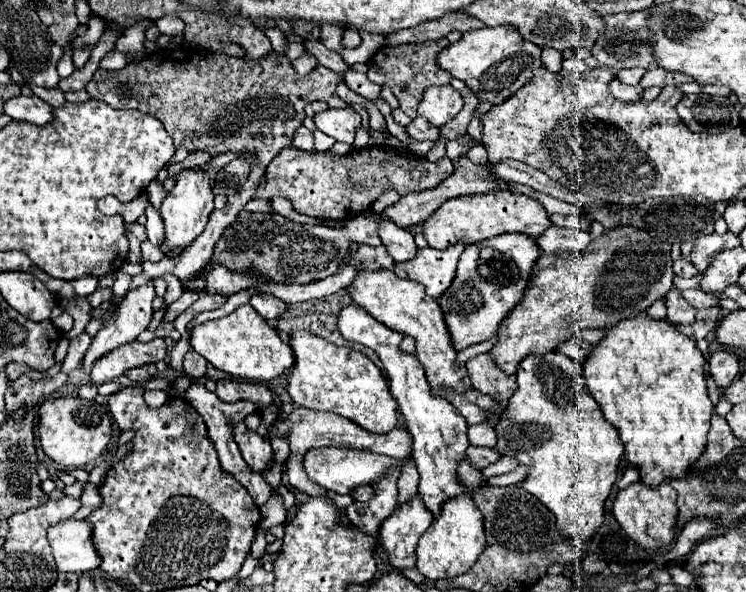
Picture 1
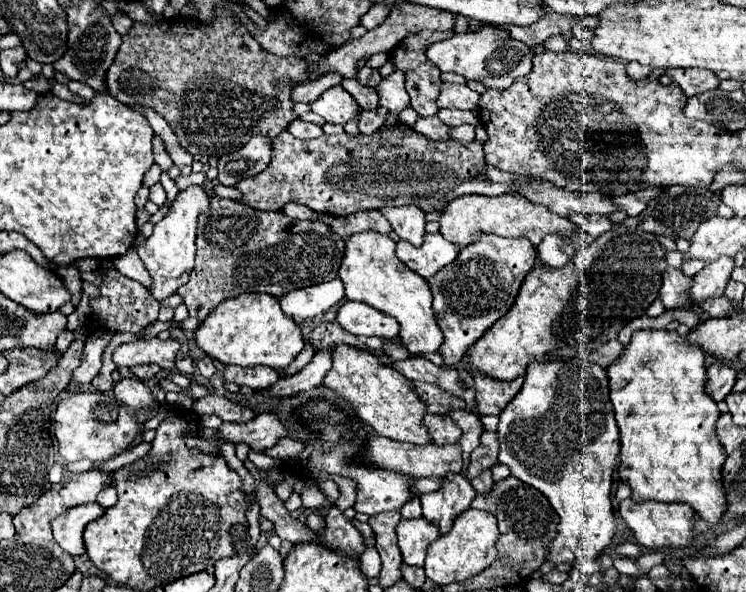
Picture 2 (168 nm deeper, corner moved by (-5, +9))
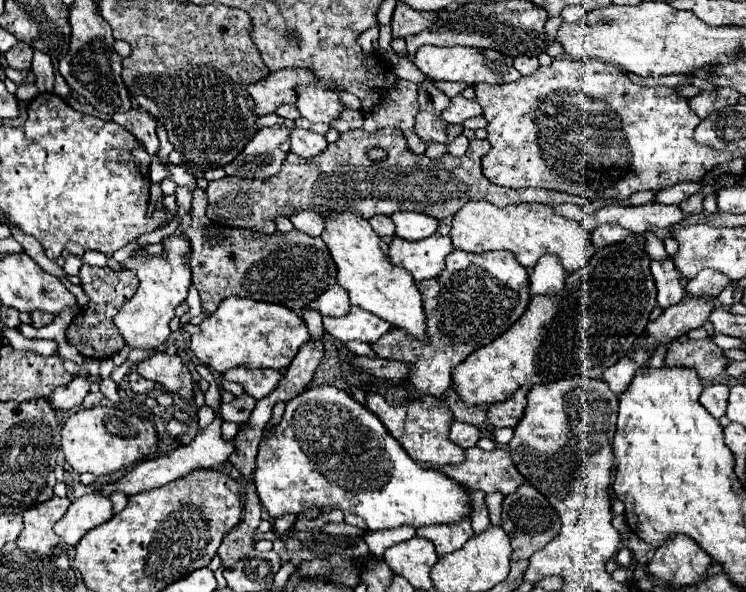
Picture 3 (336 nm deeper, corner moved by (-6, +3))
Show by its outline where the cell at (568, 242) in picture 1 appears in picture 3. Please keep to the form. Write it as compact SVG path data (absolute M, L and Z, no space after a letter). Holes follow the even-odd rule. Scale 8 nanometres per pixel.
M545 254L529 274L531 294L555 296L563 290L563 284L565 274L563 268L559 266L559 258L555 258L553 254Z

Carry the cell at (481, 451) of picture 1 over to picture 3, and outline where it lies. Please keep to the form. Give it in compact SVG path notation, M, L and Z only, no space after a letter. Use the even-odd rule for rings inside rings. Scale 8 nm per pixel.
M475 446L475 448L469 448L469 450L467 450L467 460L465 460L463 464L459 464L459 466L445 466L445 468L439 470L439 472L445 472L447 476L455 478L457 482L465 484L467 488L471 488L471 490L481 490L481 492L485 492L485 494L501 492L503 496L509 496L509 494L513 494L519 486L525 484L525 478L519 474L517 466L513 464L511 454L509 454L507 450L503 450L503 448L491 450L491 452L485 452L485 450L477 448L477 446Z

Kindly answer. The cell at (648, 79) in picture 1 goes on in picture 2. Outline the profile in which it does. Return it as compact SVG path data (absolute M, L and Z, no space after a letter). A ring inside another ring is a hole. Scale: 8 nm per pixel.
M668 68L664 70L664 74L668 74L672 82L682 86L682 92L686 96L694 96L694 94L712 90L720 82L712 72L698 70L698 68Z

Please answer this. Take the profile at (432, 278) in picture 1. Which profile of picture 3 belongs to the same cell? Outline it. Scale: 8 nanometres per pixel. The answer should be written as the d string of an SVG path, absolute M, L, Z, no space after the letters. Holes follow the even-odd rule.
M433 234L417 242L393 236L393 242L389 244L389 258L395 266L403 266L417 282L421 282L435 278L443 270L445 256L451 250L453 246L449 236Z

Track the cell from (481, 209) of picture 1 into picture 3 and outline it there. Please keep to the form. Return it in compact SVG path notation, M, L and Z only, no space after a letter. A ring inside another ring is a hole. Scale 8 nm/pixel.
M467 202L451 224L453 248L463 252L507 250L523 268L533 268L543 254L555 254L567 274L583 268L595 254L591 232L577 220L559 216L545 204L511 204L495 208L489 202Z

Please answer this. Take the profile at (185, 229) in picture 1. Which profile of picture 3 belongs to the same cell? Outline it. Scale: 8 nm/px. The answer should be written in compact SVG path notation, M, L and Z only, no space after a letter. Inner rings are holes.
M171 236L169 240L165 240L163 258L157 256L151 256L147 260L127 258L123 262L125 268L133 268L139 276L137 292L121 306L121 310L113 318L119 334L125 340L125 346L141 350L157 350L161 344L167 342L171 334L169 322L171 318L175 318L175 306L187 298L187 288L191 284L191 270L189 264L185 262L187 250L189 250L187 236Z

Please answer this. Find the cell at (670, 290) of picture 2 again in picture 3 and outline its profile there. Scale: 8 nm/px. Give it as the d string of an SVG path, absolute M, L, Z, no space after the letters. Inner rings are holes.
M671 258L651 260L651 274L657 286L657 304L661 308L679 304L685 298L685 288Z

